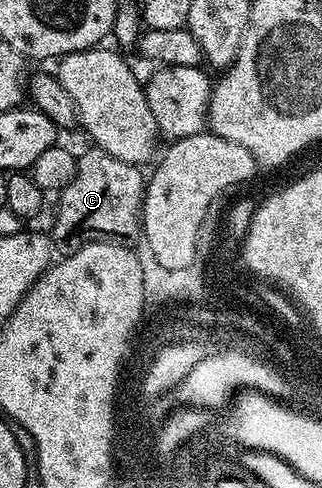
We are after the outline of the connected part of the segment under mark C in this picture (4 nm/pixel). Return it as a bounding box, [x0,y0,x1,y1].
[48,148,144,252]

